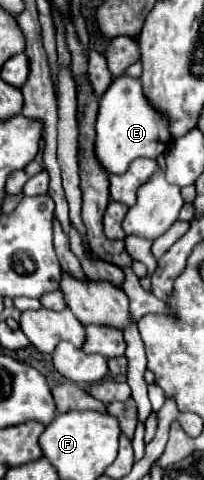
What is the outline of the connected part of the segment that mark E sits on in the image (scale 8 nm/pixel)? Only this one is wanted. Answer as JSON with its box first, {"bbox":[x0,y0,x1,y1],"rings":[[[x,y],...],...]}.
{"bbox":[96,74,172,174],"rings":[[[126,74],[114,78],[106,94],[100,98],[96,130],[98,160],[102,160],[102,164],[106,164],[106,170],[112,174],[126,172],[130,162],[140,156],[156,160],[166,152],[172,138],[168,132],[168,118],[148,102],[142,90],[142,80]]]}

